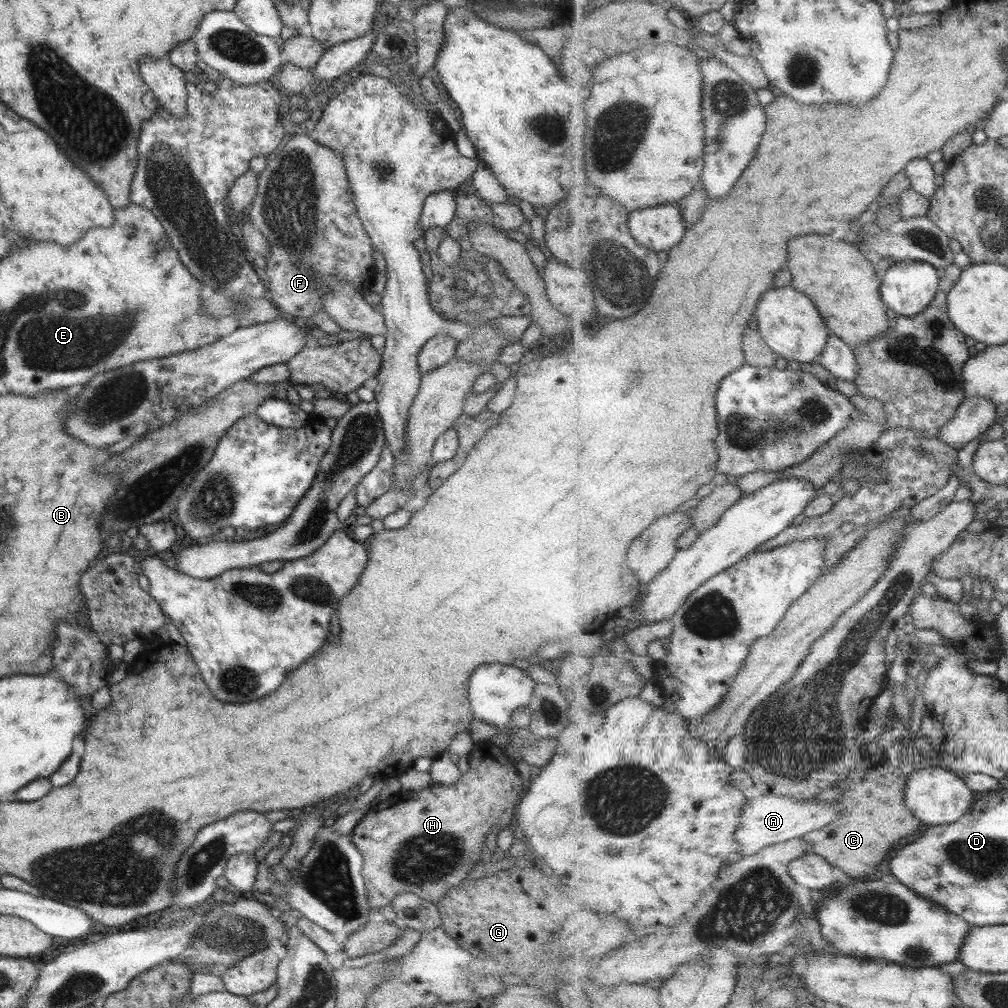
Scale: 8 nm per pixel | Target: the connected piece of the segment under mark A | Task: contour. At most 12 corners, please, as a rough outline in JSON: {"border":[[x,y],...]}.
{"border":[[762,795],[739,817],[738,854],[801,838],[840,804]]}

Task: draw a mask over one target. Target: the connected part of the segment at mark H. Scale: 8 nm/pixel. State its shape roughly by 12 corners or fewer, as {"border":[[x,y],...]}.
{"border":[[477,741],[455,784],[399,790],[352,828],[371,911],[438,900],[513,828],[526,784]]}

